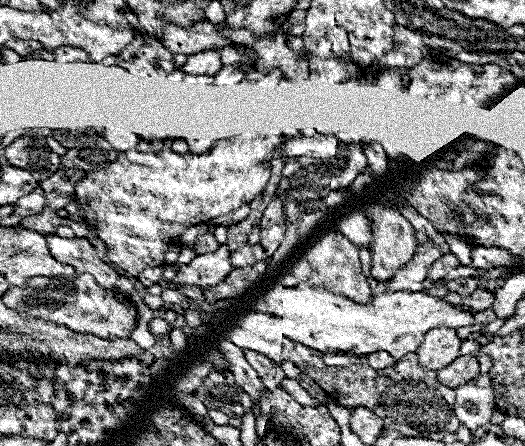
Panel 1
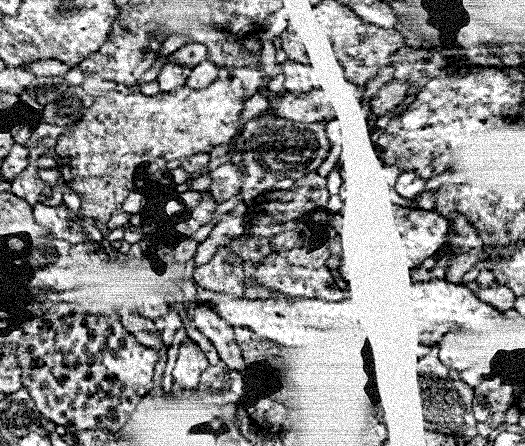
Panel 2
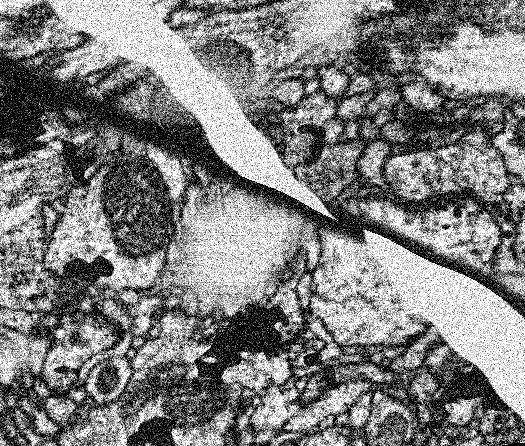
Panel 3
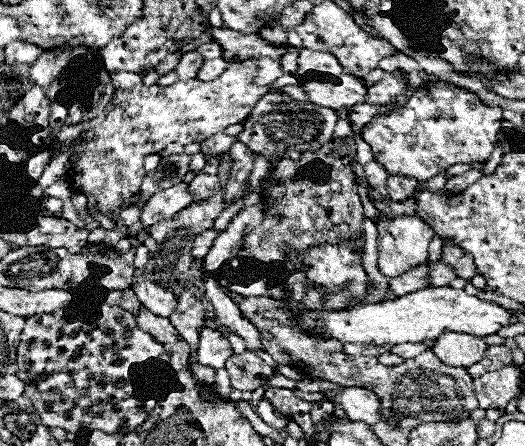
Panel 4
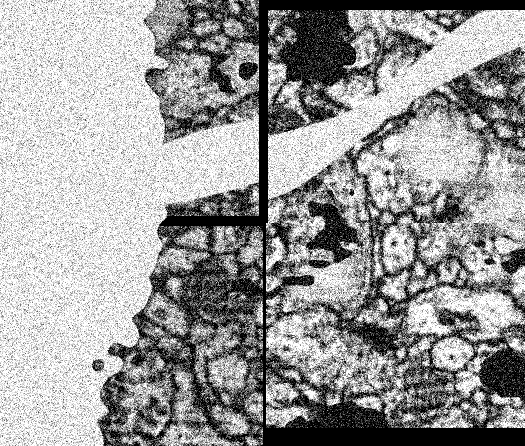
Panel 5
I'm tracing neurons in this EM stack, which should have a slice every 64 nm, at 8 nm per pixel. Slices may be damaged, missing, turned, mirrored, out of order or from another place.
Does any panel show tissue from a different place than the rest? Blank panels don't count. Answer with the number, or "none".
3

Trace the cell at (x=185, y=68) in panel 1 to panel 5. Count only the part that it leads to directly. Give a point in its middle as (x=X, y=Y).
(x=234, y=27)

